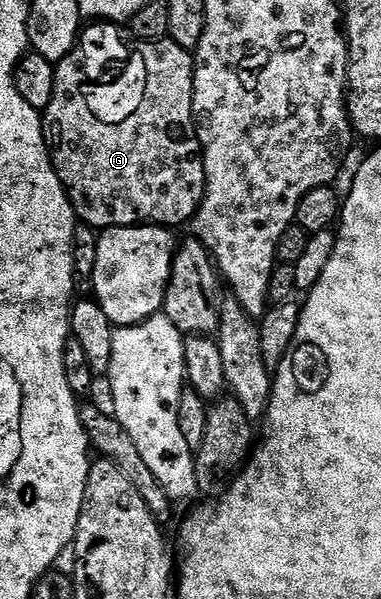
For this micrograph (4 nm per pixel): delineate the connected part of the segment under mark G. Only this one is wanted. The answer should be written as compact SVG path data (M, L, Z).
M113 21L90 22L82 30L71 54L56 64L55 93L51 93L51 105L47 105L47 109L43 112L45 141L49 144L49 156L53 158L53 167L57 170L59 181L64 185L73 211L80 222L88 223L90 227L98 229L138 225L177 229L180 223L188 224L192 220L193 214L200 209L201 202L205 199L205 158L201 152L201 142L193 120L194 56L179 45L175 45L168 37L156 41L130 41L126 32L122 28L121 32L117 27L120 26Z

